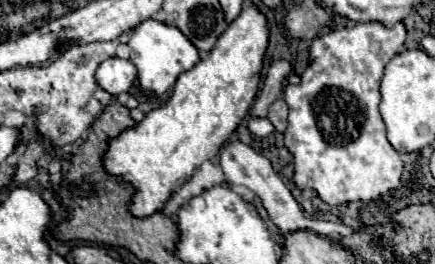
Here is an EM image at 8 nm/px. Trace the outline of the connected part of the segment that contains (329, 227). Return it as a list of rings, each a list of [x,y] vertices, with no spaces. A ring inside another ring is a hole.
[[[234,141],[234,143],[228,143],[222,151],[220,151],[220,165],[222,165],[222,171],[224,171],[224,177],[226,177],[226,183],[230,185],[244,185],[248,189],[252,189],[264,203],[272,223],[280,229],[282,235],[288,235],[288,233],[294,233],[294,231],[300,231],[300,229],[312,229],[320,235],[326,235],[326,237],[347,237],[356,231],[360,231],[361,226],[353,228],[338,223],[330,223],[330,221],[314,221],[314,219],[308,219],[298,201],[294,199],[294,195],[290,193],[290,189],[284,185],[282,177],[278,173],[274,173],[272,169],[272,163],[262,157],[260,153],[256,153],[252,147],[240,143],[240,141]]]

